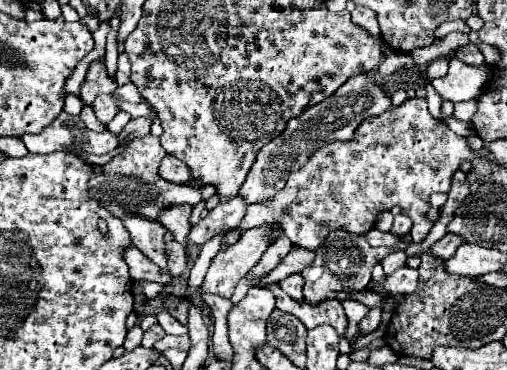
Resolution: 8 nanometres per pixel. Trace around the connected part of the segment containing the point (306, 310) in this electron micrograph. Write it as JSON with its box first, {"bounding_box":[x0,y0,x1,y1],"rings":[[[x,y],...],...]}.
{"bounding_box":[269,284,347,338],"rings":[[[271,284],[269,286],[271,292],[275,292],[275,298],[277,298],[277,308],[283,310],[283,312],[289,312],[293,316],[297,316],[309,330],[315,328],[315,326],[321,326],[321,324],[329,324],[337,330],[337,334],[341,338],[345,338],[345,332],[347,332],[347,316],[345,316],[345,310],[341,306],[339,300],[323,300],[321,304],[311,304],[307,300],[293,300],[291,296],[287,296],[279,284]]]}

